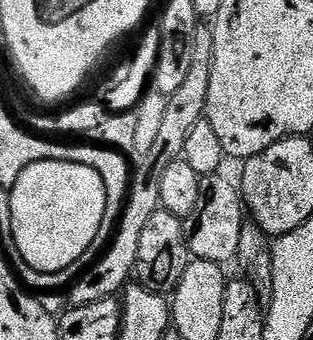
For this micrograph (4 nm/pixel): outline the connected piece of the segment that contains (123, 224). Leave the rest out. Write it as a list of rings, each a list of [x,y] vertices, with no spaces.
[[[200,27],[195,33],[193,63],[189,67],[189,76],[186,77],[185,83],[181,83],[181,88],[173,91],[173,95],[167,99],[165,115],[157,139],[145,155],[145,161],[153,173],[137,174],[136,172],[130,178],[130,188],[122,208],[122,216],[118,220],[117,228],[105,252],[70,286],[72,306],[97,303],[97,299],[116,296],[132,280],[137,263],[137,246],[141,243],[141,231],[145,228],[145,222],[161,208],[161,173],[165,171],[165,167],[169,167],[169,163],[183,157],[189,133],[199,121],[204,120],[209,99],[209,79],[214,50],[214,32],[210,28]]]

